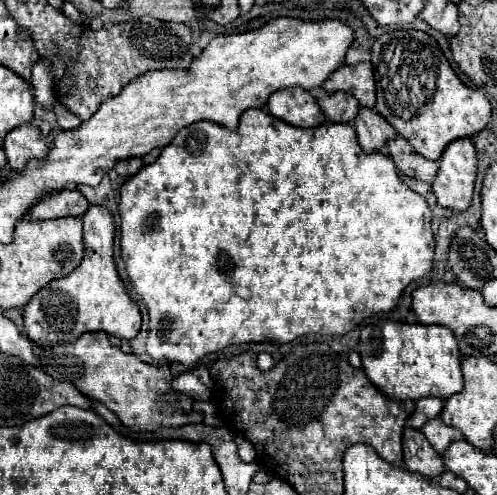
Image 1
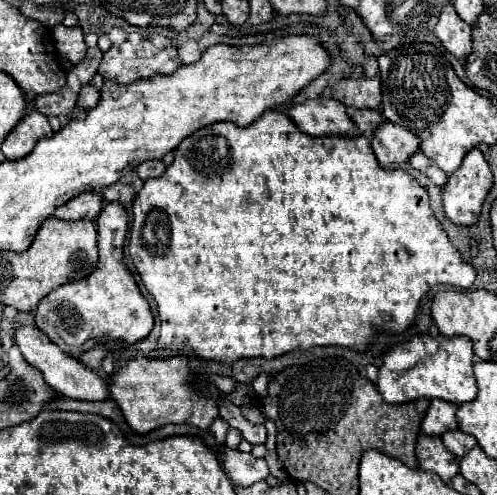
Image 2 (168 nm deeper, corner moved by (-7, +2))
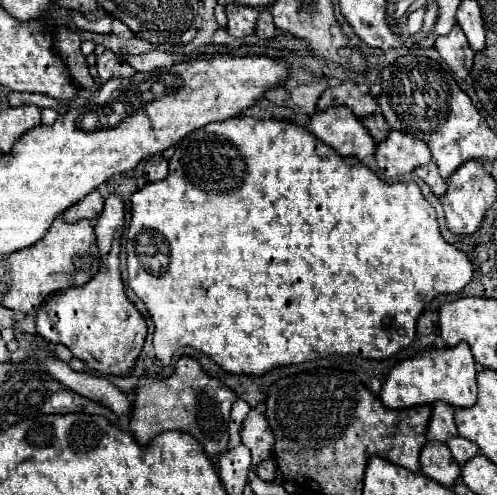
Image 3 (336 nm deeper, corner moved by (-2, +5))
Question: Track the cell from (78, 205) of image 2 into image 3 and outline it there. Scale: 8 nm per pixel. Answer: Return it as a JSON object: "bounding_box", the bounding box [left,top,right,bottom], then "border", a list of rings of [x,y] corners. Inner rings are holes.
{"bounding_box":[60,191,104,223],"border":[[[92,191],[82,201],[66,209],[66,213],[62,213],[60,217],[68,223],[74,223],[80,219],[96,219],[102,213],[102,207],[104,207],[104,199],[100,199],[98,191]]]}

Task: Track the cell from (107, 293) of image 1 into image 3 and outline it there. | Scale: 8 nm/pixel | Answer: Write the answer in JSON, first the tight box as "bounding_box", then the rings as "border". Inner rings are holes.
{"bounding_box":[36,195,148,375],"border":[[[110,195],[104,211],[96,221],[96,243],[100,251],[100,269],[86,285],[70,287],[54,293],[36,315],[36,333],[50,343],[66,345],[74,357],[82,359],[96,373],[124,375],[132,369],[142,351],[148,325],[136,305],[126,297],[120,277],[120,227],[124,227],[124,203],[118,195]]]}

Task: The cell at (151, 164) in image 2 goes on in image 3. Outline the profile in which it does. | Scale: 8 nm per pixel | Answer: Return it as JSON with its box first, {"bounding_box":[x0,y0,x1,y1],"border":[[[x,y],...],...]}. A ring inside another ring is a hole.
{"bounding_box":[144,155,168,181],"border":[[[154,155],[154,157],[146,159],[144,177],[148,181],[158,181],[158,179],[166,177],[166,173],[168,173],[168,163],[166,163],[166,159],[162,155]]]}

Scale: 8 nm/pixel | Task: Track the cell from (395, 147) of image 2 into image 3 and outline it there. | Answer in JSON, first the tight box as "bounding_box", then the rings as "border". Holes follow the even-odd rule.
{"bounding_box":[376,131,432,177],"border":[[[390,131],[390,137],[386,141],[380,141],[376,145],[376,161],[380,171],[386,177],[406,175],[414,171],[418,165],[426,165],[432,155],[426,149],[426,143],[418,137],[402,131]]]}

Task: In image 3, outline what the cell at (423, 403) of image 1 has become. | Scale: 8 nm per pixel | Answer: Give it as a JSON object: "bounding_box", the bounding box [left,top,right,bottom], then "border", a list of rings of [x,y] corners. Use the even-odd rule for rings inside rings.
{"bounding_box":[426,401,458,443],"border":[[[436,401],[432,405],[432,417],[426,429],[426,439],[444,443],[448,437],[454,437],[454,435],[458,435],[456,423],[454,423],[454,407],[442,401]]]}

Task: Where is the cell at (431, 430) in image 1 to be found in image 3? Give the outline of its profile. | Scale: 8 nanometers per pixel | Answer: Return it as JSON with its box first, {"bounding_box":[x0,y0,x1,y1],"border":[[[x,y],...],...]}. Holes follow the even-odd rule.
{"bounding_box":[446,435,478,465],"border":[[[460,435],[452,437],[450,441],[446,441],[446,445],[448,445],[450,453],[454,455],[454,459],[456,459],[460,465],[464,465],[468,459],[472,459],[472,457],[478,453],[478,445],[474,445],[472,441],[468,441],[468,439],[460,437]]]}

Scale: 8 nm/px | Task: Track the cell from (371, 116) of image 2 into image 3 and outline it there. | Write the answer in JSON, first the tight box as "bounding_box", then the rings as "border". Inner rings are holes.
{"bounding_box":[360,113,390,141],"border":[[[374,113],[372,117],[364,117],[360,121],[370,131],[370,135],[372,135],[374,141],[382,141],[386,137],[386,133],[390,131],[390,127],[386,125],[386,121],[384,121],[384,117],[380,113]]]}

